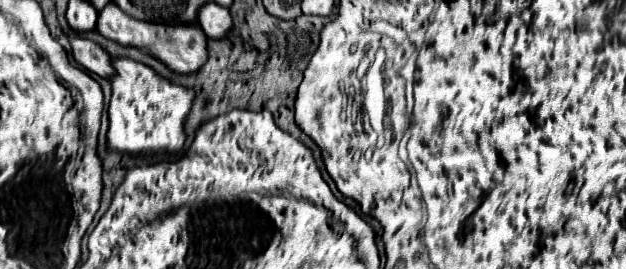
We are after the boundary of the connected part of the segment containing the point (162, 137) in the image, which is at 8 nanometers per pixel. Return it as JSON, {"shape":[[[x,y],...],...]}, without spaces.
{"shape":[[[118,58],[114,60],[116,76],[112,82],[112,100],[108,108],[110,128],[108,146],[120,152],[148,152],[148,150],[170,150],[178,152],[184,146],[184,120],[192,108],[194,92],[182,86],[172,86],[168,80],[152,72],[148,66]]]}

